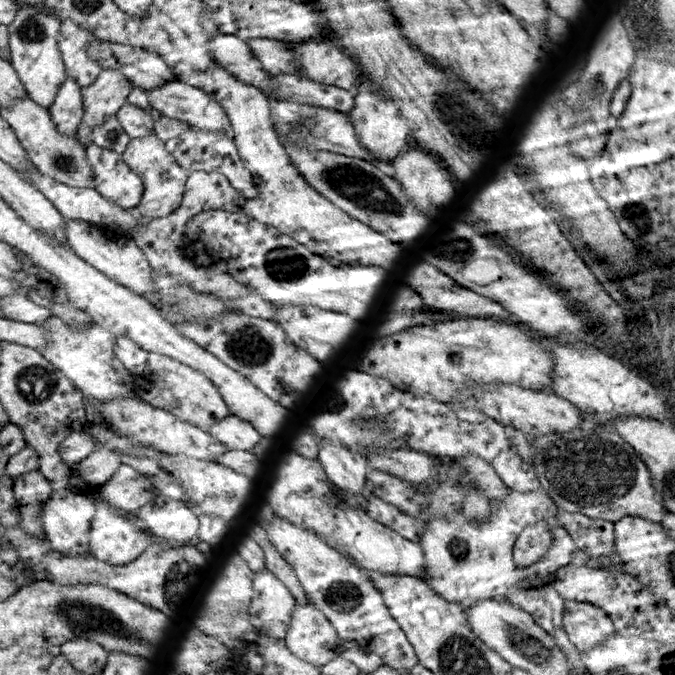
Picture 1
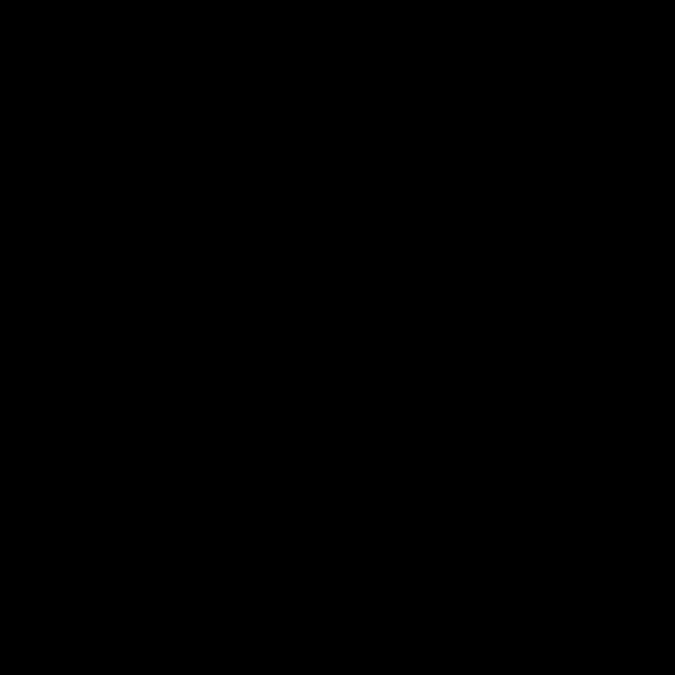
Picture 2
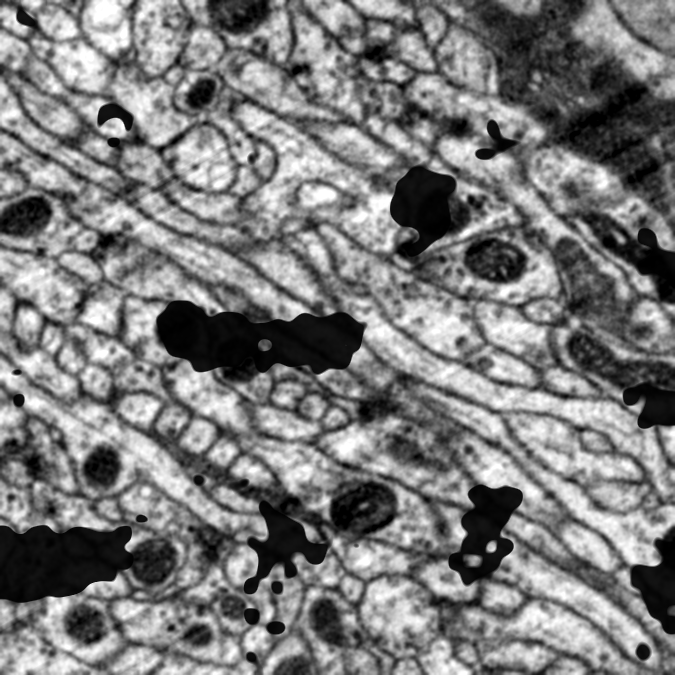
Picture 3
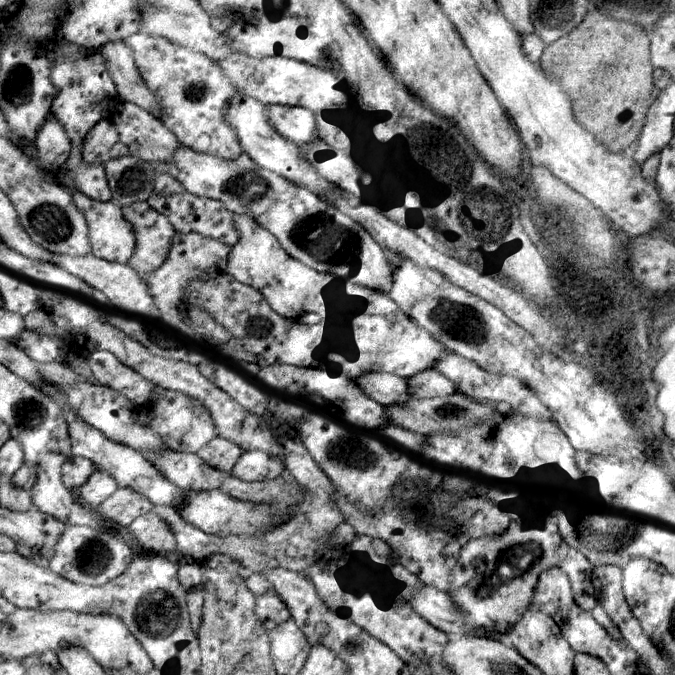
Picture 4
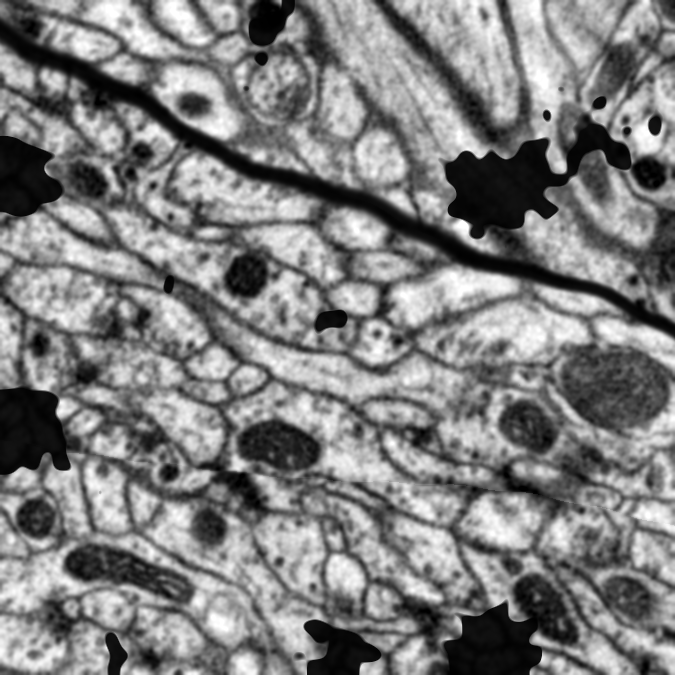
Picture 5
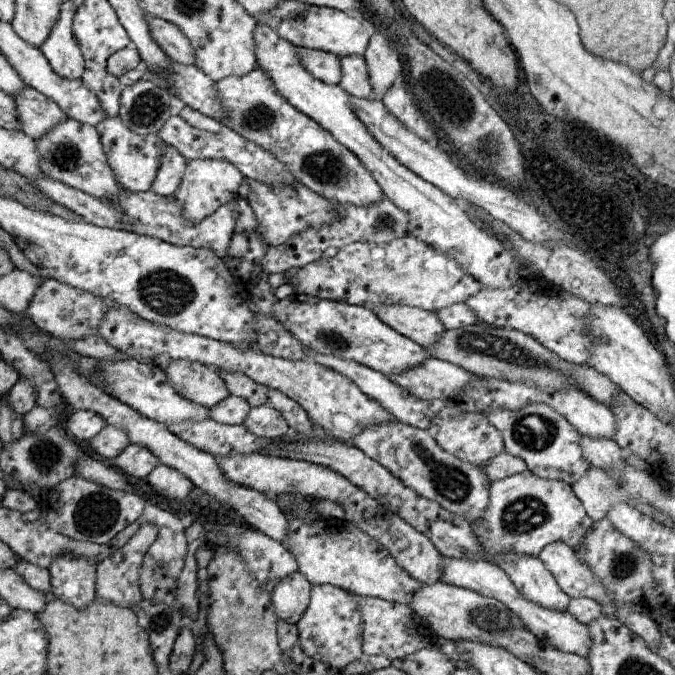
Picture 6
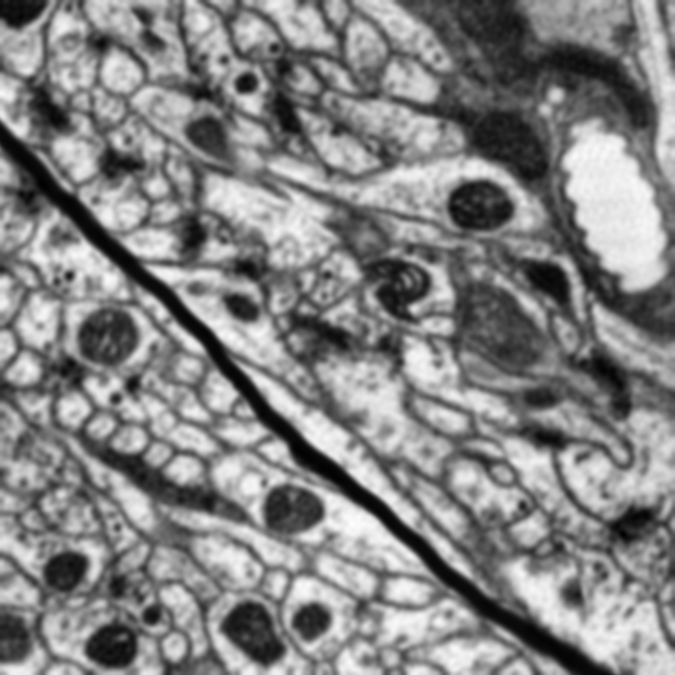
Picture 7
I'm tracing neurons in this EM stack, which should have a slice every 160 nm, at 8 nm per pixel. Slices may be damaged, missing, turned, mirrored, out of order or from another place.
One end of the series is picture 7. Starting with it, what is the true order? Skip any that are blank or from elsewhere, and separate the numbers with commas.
7, 3, 6, 4, 1, 5

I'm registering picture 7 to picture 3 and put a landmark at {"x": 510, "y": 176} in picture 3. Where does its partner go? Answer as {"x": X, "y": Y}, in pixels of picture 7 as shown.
{"x": 404, "y": 191}

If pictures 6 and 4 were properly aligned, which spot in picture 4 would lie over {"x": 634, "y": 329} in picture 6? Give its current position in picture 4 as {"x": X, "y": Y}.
{"x": 623, "y": 403}

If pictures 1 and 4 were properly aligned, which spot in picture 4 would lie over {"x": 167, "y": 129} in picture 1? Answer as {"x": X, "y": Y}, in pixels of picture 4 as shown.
{"x": 149, "y": 190}

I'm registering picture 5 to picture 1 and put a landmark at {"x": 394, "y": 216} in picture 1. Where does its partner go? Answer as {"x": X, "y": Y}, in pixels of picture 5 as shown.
{"x": 358, "y": 169}

